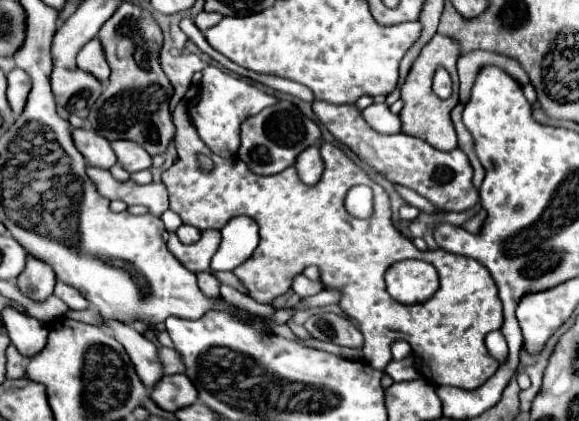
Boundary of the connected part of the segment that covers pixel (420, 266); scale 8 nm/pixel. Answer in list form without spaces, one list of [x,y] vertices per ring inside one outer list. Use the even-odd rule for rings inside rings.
[[[403,260],[393,264],[385,272],[387,292],[405,304],[425,302],[439,288],[438,273],[432,273],[427,262],[419,260]]]

